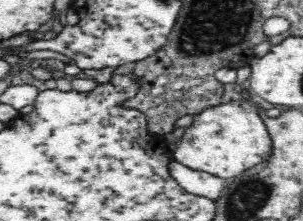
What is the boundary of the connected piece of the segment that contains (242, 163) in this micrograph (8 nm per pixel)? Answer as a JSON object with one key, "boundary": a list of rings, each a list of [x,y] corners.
{"boundary":[[[236,100],[209,107],[197,114],[171,154],[173,159],[189,169],[203,171],[227,180],[236,178],[247,169],[269,159],[273,149],[269,135],[258,109],[251,103]]]}

